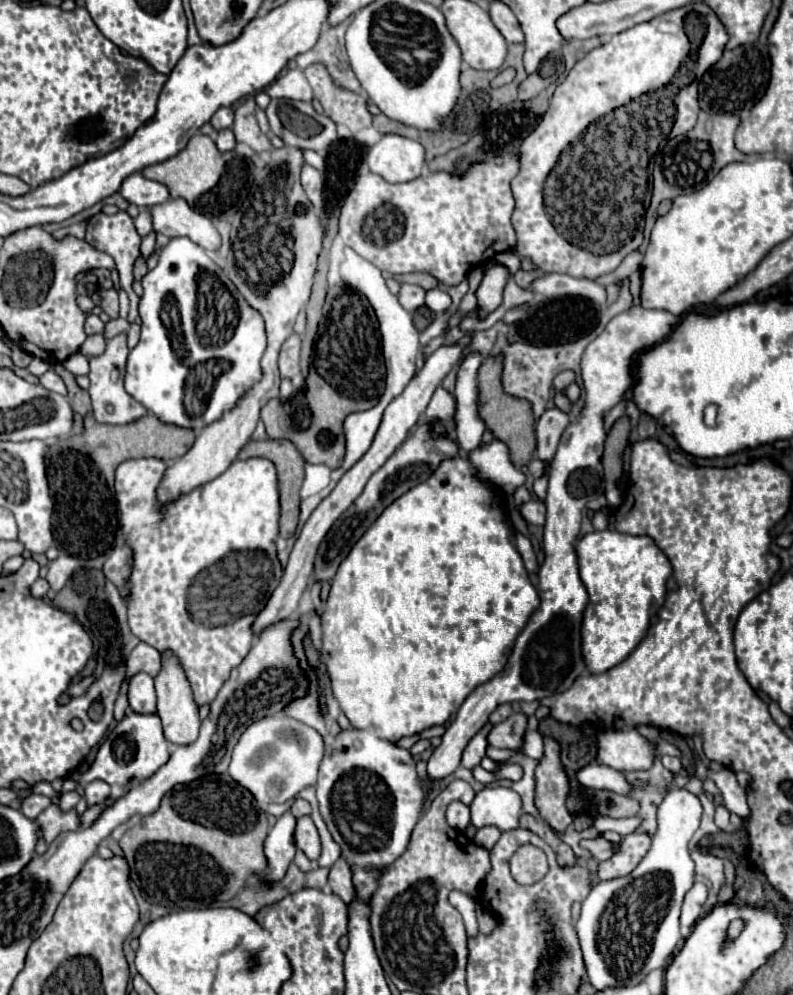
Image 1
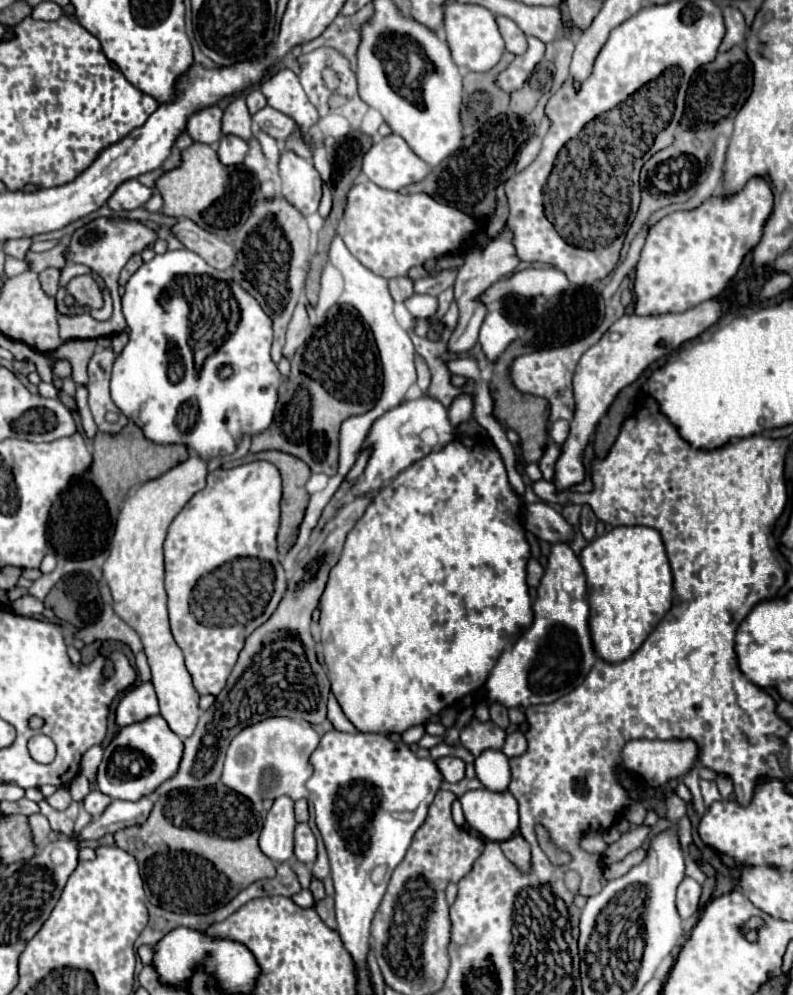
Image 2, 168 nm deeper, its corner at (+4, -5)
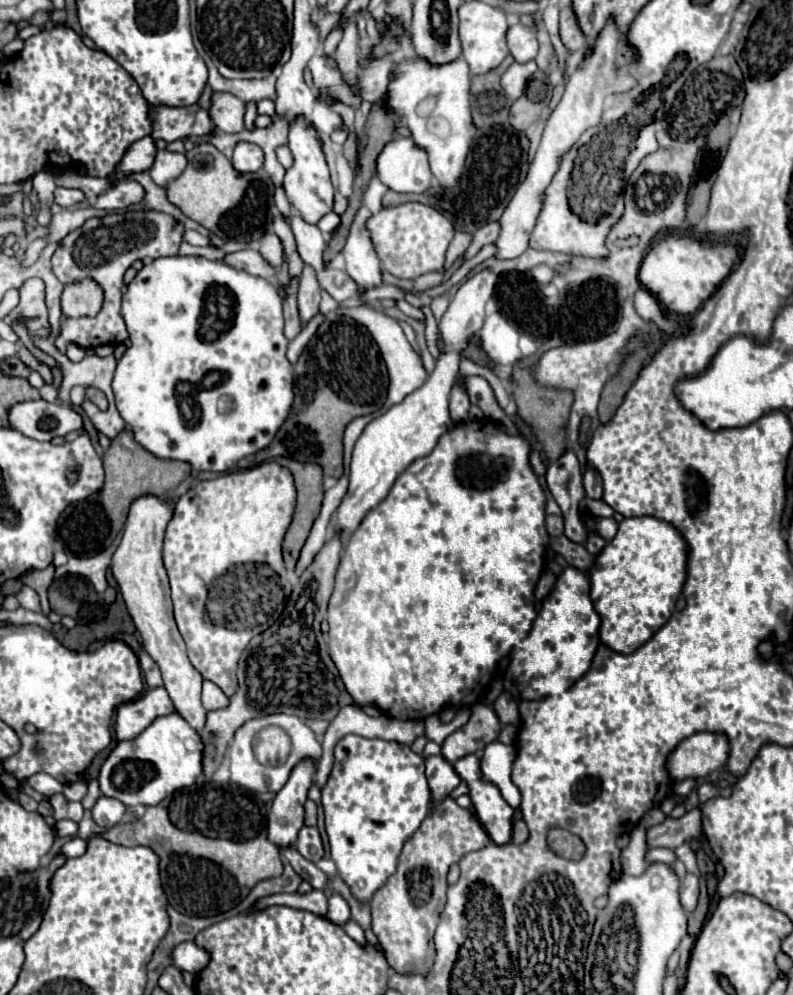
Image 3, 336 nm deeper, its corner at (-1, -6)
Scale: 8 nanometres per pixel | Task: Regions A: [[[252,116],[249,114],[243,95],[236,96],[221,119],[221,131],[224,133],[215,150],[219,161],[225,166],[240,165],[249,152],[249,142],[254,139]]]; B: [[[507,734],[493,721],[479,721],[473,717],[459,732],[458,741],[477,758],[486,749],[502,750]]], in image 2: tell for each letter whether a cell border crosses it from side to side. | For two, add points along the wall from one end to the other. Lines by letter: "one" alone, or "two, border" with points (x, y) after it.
A: two, border (224, 135), (235, 134), (248, 142)
B: one

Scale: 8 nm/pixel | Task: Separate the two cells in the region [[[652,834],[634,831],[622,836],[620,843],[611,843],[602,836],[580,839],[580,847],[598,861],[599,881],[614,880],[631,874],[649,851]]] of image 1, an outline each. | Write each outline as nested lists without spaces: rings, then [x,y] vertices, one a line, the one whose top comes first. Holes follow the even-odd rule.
[[[634,831],[622,836],[616,853],[605,861],[598,861],[599,881],[614,880],[631,874],[646,856],[651,844],[652,834],[648,834],[648,831]]]
[[[602,836],[597,838],[580,839],[580,847],[590,853],[590,856],[597,861],[605,861],[619,849],[619,843],[611,843],[605,840]]]

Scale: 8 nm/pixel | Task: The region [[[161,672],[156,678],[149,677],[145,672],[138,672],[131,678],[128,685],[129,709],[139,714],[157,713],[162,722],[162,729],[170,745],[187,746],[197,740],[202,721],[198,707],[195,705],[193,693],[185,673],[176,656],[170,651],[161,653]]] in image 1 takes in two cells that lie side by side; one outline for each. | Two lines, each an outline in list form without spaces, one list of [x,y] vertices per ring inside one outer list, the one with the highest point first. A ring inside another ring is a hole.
[[[170,651],[161,653],[162,667],[159,675],[154,678],[156,690],[156,713],[162,722],[162,729],[170,745],[187,746],[197,740],[202,721],[199,717],[198,707],[195,705],[193,693],[185,673],[176,656]]]
[[[138,672],[128,685],[129,709],[139,714],[156,713],[156,690],[154,678],[145,672]]]

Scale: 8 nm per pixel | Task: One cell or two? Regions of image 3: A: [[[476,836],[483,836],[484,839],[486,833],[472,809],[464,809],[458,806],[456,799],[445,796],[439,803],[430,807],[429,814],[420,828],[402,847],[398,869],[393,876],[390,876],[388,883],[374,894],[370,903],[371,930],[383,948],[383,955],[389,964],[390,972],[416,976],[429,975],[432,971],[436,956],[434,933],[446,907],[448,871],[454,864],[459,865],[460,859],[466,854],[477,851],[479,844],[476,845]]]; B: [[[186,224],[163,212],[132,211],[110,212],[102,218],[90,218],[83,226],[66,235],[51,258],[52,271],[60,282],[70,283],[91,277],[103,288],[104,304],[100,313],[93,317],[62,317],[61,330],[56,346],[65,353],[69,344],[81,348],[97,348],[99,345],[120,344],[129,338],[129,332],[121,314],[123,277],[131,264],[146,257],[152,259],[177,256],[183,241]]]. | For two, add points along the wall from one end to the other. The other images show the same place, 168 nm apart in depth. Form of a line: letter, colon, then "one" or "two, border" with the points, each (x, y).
A: one
B: one

